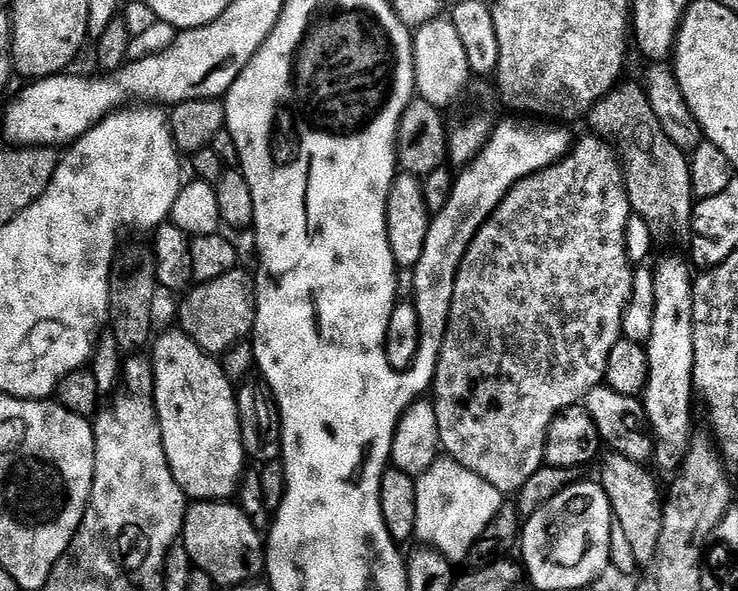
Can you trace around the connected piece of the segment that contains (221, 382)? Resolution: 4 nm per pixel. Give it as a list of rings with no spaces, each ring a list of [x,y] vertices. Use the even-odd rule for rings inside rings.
[[[175,331],[157,335],[150,348],[166,462],[174,482],[189,501],[228,502],[233,499],[246,465],[240,411],[236,408],[238,392],[233,381],[226,378],[219,359],[203,352],[183,331]]]

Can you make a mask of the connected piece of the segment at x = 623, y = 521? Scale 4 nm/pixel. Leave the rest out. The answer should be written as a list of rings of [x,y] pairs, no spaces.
[[[609,451],[609,456],[603,457],[604,477],[602,483],[604,493],[612,503],[612,515],[615,523],[626,534],[626,542],[630,542],[633,561],[657,559],[660,550],[660,535],[662,534],[662,500],[656,497],[656,484],[643,472],[637,461],[628,459],[619,451]]]

